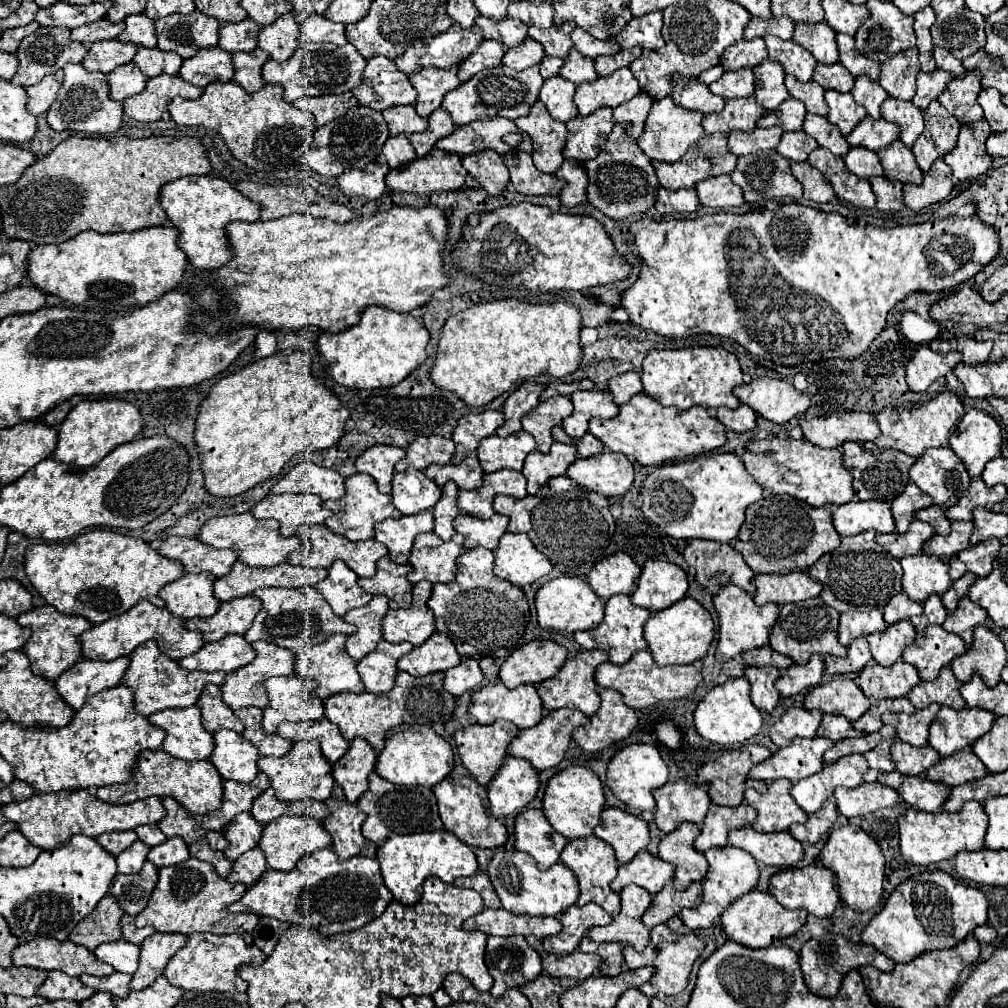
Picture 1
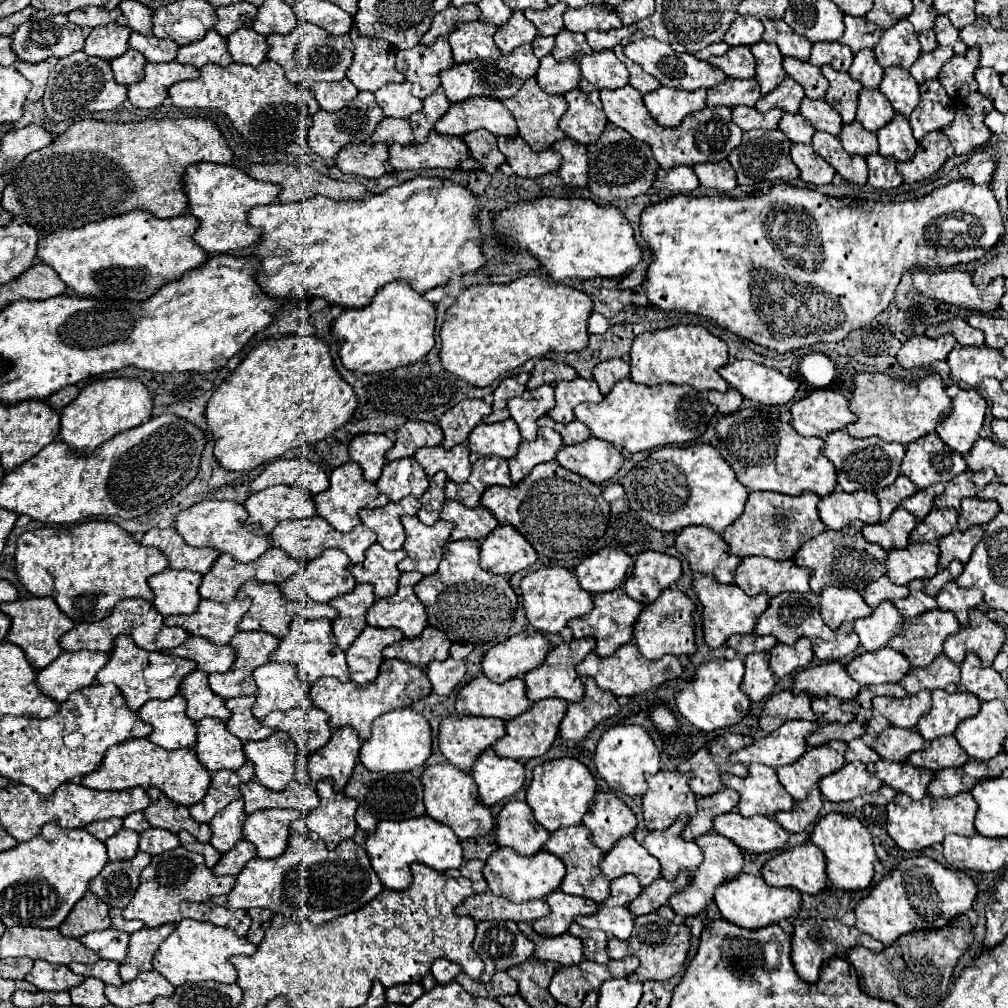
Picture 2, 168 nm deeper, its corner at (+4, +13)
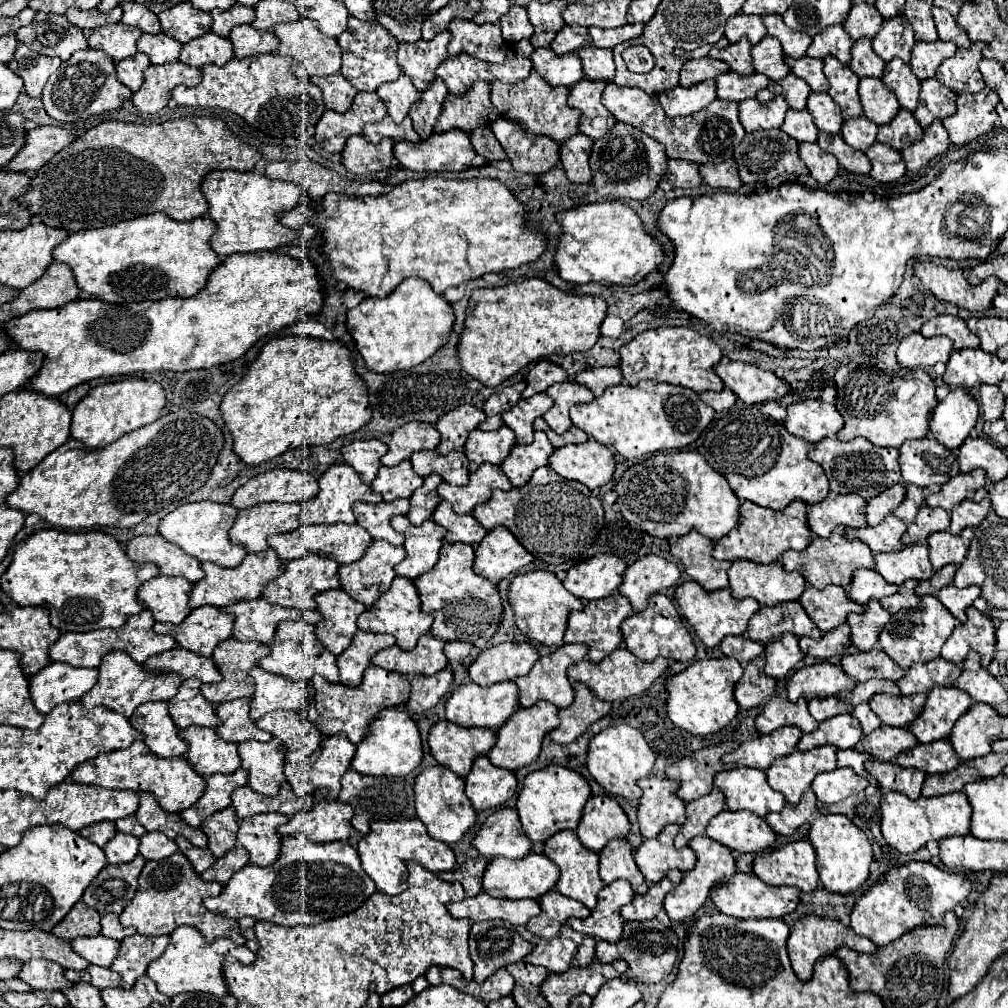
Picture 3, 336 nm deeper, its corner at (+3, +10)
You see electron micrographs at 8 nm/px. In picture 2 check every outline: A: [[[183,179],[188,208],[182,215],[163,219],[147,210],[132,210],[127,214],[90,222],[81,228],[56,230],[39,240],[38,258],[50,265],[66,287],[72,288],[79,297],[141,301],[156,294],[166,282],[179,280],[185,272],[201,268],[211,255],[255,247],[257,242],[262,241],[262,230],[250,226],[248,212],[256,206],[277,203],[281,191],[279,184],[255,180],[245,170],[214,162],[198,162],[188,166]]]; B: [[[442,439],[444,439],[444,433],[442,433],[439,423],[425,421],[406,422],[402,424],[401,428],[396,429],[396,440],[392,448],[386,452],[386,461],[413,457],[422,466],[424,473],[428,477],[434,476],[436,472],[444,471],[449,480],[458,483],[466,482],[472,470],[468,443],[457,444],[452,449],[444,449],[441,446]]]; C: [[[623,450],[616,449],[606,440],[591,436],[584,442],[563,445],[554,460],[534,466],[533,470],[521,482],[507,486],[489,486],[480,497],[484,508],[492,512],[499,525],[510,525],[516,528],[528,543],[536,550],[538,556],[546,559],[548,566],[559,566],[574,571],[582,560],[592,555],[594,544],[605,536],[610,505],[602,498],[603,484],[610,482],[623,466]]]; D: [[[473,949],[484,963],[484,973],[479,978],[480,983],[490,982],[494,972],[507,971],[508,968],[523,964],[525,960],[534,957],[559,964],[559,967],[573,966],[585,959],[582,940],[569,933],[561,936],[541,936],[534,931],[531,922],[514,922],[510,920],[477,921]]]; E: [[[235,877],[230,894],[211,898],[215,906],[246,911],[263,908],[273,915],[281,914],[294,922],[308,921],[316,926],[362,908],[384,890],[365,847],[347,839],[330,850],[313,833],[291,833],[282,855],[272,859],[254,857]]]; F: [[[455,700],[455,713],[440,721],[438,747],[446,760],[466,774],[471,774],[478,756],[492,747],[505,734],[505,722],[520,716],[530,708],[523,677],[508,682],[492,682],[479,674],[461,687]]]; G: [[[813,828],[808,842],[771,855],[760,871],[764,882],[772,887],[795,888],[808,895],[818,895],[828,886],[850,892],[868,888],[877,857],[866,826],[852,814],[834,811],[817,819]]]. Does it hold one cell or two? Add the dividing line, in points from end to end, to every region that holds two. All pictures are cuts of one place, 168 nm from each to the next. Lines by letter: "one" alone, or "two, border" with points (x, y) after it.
A: two, border (187, 212), (190, 212), (199, 224), (192, 238), (209, 256)
B: two, border (440, 445), (422, 446), (413, 454), (413, 457)
C: two, border (554, 460), (593, 483), (601, 485)
D: two, border (517, 923), (517, 927), (533, 944), (532, 956)
E: one
F: two, border (455, 713), (499, 717), (504, 722)
G: two, border (810, 838), (825, 857), (825, 876), (828, 885)

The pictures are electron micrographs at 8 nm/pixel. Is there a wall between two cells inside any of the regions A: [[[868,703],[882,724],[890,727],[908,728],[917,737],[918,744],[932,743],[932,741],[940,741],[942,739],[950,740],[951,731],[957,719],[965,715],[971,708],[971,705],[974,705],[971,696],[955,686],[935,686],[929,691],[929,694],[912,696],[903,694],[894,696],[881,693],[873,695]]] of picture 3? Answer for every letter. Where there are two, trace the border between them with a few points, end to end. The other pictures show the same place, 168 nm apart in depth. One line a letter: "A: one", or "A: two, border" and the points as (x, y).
A: two, border (927, 694), (920, 713), (908, 727)

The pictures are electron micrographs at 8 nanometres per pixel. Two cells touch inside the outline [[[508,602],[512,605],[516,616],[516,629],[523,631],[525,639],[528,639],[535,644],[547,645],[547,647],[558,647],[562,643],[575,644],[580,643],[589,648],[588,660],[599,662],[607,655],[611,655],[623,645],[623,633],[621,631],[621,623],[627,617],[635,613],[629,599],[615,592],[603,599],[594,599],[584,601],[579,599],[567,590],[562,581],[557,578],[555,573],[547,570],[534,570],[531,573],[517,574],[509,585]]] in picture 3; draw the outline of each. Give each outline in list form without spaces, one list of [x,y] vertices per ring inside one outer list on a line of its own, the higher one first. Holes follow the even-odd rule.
[[[534,570],[531,573],[517,574],[509,585],[508,602],[516,616],[516,629],[523,631],[525,639],[535,644],[558,647],[564,642],[569,615],[572,611],[585,608],[586,601],[579,599],[567,590],[555,573],[547,570]]]
[[[618,592],[603,599],[588,601],[585,604],[585,608],[579,611],[572,611],[569,615],[563,643],[580,643],[587,646],[589,648],[588,660],[599,662],[623,645],[621,623],[632,613],[635,613],[635,609],[629,603],[629,599]]]

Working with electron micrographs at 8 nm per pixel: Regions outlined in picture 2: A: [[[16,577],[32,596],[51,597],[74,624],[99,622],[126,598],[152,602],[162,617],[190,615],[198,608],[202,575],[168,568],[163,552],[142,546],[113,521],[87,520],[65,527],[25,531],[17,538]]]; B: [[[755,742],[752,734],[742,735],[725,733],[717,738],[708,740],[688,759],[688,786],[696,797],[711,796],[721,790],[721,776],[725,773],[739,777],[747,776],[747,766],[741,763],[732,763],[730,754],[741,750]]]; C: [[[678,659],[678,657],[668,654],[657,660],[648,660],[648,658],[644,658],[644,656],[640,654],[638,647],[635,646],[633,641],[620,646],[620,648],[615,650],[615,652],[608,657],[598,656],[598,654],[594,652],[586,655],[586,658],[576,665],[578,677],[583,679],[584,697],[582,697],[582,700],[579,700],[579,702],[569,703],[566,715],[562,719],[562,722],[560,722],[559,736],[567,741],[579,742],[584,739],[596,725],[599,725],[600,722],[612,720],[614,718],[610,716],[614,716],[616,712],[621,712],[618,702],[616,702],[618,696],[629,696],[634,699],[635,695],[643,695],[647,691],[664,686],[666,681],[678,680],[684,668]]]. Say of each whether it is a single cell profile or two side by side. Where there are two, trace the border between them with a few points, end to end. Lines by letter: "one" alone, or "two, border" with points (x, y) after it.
A: two, border (167, 568), (155, 573), (147, 580), (153, 593), (152, 602)
B: one
C: two, border (583, 679), (590, 676), (601, 689), (611, 691), (617, 696)

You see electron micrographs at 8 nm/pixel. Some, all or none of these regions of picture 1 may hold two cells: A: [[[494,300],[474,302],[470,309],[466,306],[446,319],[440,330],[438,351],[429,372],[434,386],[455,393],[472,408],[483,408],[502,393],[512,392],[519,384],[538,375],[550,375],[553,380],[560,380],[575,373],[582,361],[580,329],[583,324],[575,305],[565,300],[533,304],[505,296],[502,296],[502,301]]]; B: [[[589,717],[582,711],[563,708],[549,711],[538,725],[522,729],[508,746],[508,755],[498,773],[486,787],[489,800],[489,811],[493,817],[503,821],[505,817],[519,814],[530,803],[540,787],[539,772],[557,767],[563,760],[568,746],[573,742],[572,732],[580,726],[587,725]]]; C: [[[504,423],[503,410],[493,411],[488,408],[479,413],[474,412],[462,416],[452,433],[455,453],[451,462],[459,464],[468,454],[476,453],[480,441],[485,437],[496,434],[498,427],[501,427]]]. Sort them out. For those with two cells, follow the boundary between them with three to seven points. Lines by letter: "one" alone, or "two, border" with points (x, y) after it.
A: one
B: two, border (508, 754), (520, 756), (538, 772)
C: one

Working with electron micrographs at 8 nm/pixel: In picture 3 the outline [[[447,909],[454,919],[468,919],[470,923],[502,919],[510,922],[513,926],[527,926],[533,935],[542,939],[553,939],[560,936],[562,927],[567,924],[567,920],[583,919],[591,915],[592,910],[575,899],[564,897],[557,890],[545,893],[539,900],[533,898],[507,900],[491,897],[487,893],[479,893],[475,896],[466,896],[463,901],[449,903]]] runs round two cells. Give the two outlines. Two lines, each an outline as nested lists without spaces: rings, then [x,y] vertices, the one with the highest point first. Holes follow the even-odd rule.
[[[551,890],[540,897],[541,914],[527,921],[526,926],[533,935],[542,939],[560,936],[563,925],[571,918],[583,919],[591,915],[591,910],[583,903],[564,897],[557,890]]]
[[[487,893],[466,896],[463,901],[449,903],[447,909],[454,919],[468,919],[470,923],[502,919],[513,926],[526,926],[529,919],[541,914],[537,899],[507,900]]]

